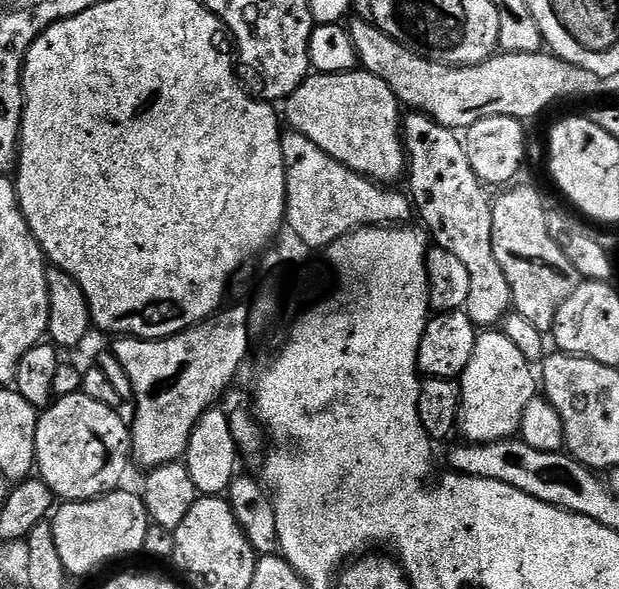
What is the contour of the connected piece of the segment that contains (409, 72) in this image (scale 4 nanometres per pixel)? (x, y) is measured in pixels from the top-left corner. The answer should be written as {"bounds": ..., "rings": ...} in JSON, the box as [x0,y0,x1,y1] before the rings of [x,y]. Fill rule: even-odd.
{"bounds":[348,17,600,129],"rings":[[[361,17],[349,20],[348,34],[361,70],[372,73],[380,81],[387,83],[392,93],[398,98],[399,104],[406,106],[407,103],[407,108],[420,111],[423,115],[431,115],[437,123],[451,129],[465,129],[484,117],[497,115],[529,121],[536,118],[541,111],[548,110],[557,99],[570,99],[573,95],[594,95],[600,87],[600,80],[595,75],[576,65],[564,62],[553,53],[542,51],[515,55],[495,53],[491,59],[479,63],[476,67],[449,67],[443,63],[434,63],[431,59],[425,59],[416,52],[409,51],[404,45],[400,45],[395,39],[388,37],[378,27],[367,23]]]}

